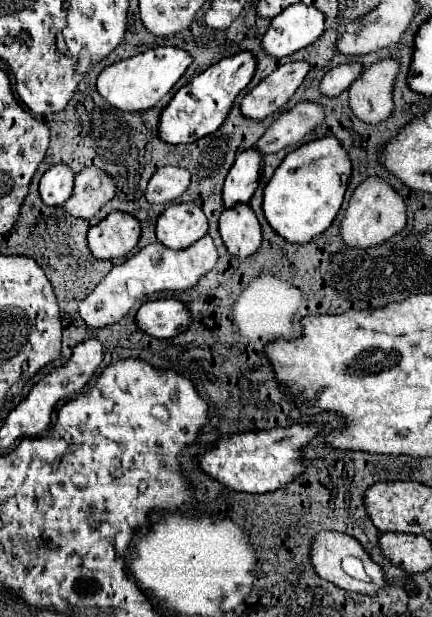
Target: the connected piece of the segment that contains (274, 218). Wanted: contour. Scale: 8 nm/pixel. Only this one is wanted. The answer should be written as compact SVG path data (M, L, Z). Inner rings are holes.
M326 136L306 142L282 160L272 180L264 188L264 218L268 220L272 230L286 242L310 242L312 238L322 234L336 218L344 200L348 176L350 160L336 138Z

